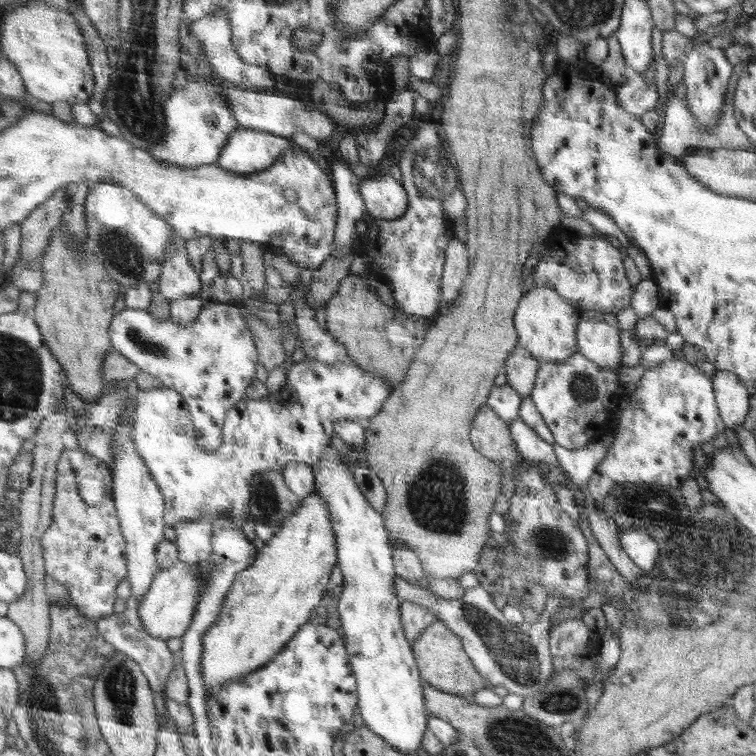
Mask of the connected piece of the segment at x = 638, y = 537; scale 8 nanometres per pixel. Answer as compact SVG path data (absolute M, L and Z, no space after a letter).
M624 530L618 532L618 539L624 546L628 558L642 570L650 570L660 554L658 544L642 530Z

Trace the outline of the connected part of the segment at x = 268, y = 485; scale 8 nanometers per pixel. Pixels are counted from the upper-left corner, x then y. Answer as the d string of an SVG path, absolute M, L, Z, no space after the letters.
M275 470L255 474L250 492L251 516L256 523L269 524L274 535L303 506L303 499L290 490L281 472Z

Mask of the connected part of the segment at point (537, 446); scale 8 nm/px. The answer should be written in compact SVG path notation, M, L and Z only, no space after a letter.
M514 420L511 422L512 438L515 438L516 446L519 447L520 454L524 455L524 458L529 464L537 464L538 462L546 462L550 467L555 466L561 470L564 478L569 478L568 473L559 466L559 462L555 452L553 451L553 445L545 440L542 440L534 432L533 428L530 428L524 421Z

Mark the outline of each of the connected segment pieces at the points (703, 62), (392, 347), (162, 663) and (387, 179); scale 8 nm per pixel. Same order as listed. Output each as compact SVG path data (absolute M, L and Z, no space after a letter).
M707 42L695 44L689 47L690 52L683 58L684 65L684 86L686 86L685 103L688 105L690 113L694 113L698 126L704 132L714 130L717 116L724 104L728 79L732 74L732 64L727 59L726 50L714 48Z
M350 274L342 279L335 297L325 304L327 330L346 347L350 363L382 377L391 386L391 390L394 390L407 376L407 370L424 342L432 320L406 320L403 315L394 312L394 308L388 308L387 304L374 298L378 296L366 286L362 276Z
M128 598L128 608L122 614L114 614L112 617L100 619L95 624L98 626L99 633L103 635L108 642L111 642L117 651L124 652L143 667L144 674L147 675L148 682L151 682L152 690L155 691L156 710L159 710L161 717L167 714L167 708L164 704L164 689L171 669L174 668L174 653L167 647L167 643L160 638L154 638L147 634L140 623L140 617L136 614L136 599Z
M382 165L378 169L378 174L376 174L376 169L374 169L373 175L368 175L365 179L362 179L359 184L360 190L362 191L362 197L366 202L366 212L381 222L386 219L402 217L409 208L407 191L404 189L402 182L394 180L390 172L387 171L385 165Z

